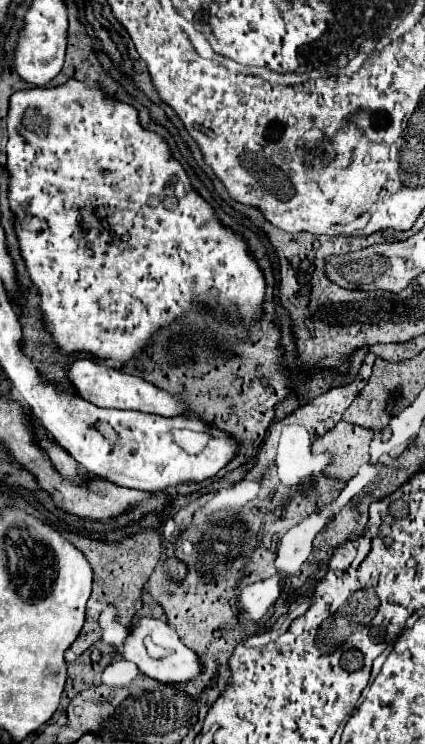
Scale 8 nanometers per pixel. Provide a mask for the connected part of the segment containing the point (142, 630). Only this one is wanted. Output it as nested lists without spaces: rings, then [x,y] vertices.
[[[141,617],[137,623],[129,627],[129,633],[123,641],[123,653],[121,657],[125,661],[131,661],[139,667],[139,671],[151,679],[157,679],[161,683],[179,683],[179,681],[189,681],[201,673],[201,663],[199,657],[187,649],[177,633],[163,623],[161,619],[151,619],[151,617]]]

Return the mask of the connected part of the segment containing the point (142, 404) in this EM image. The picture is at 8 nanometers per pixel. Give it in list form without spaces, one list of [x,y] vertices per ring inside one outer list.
[[[75,359],[67,365],[67,379],[77,389],[79,397],[97,405],[97,407],[109,407],[109,409],[131,409],[131,411],[143,411],[143,413],[155,413],[163,417],[175,417],[181,411],[185,411],[183,401],[171,397],[167,391],[157,389],[155,385],[143,381],[141,377],[121,373],[115,369],[105,367],[103,363],[97,363],[93,359]]]

